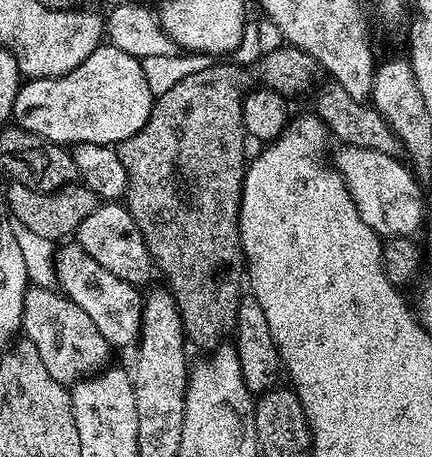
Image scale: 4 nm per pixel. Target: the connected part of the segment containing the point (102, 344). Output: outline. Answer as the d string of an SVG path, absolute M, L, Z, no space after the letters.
M32 285L24 292L22 333L27 341L38 347L38 355L42 355L46 371L50 371L52 378L65 387L75 385L85 375L103 366L105 364L103 361L110 352L108 340L101 335L98 327L94 327L90 315L86 315L86 311L78 307L78 303L74 303L52 287Z

